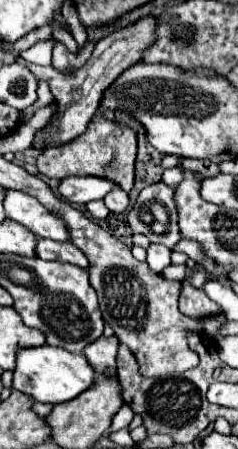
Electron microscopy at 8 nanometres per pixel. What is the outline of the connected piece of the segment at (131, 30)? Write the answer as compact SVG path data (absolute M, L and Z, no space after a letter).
M146 16L140 22L120 28L114 34L106 36L104 40L100 40L94 50L92 56L86 60L86 64L82 68L78 68L72 76L64 76L62 72L58 72L52 66L36 66L36 64L28 64L24 62L24 66L28 66L32 70L32 74L36 74L38 80L46 80L50 84L50 90L58 102L58 112L52 116L52 120L44 126L44 140L42 146L50 148L50 146L62 146L70 140L74 140L76 136L84 134L88 122L92 120L92 116L98 112L100 100L104 90L130 66L142 62L140 58L144 58L144 52L152 46L152 42L156 42L156 16Z

